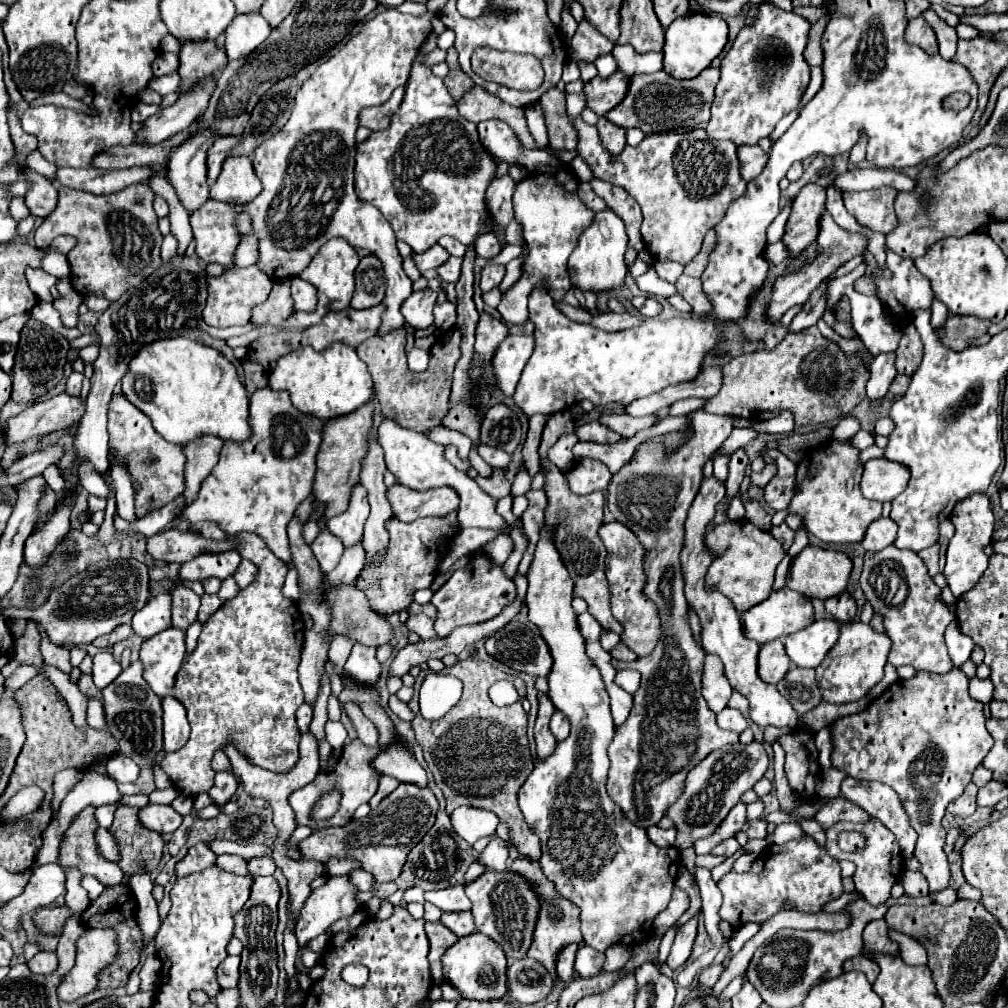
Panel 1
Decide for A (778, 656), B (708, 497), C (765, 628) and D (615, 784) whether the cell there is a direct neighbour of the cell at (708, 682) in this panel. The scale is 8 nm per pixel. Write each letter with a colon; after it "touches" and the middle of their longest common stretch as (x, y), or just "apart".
A: apart
B: touches (723, 669)
C: apart
D: touches (701, 688)

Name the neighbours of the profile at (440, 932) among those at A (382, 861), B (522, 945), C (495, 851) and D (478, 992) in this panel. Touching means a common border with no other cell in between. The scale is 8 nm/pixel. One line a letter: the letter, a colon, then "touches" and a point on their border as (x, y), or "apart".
A: apart
B: apart
C: apart
D: touches (448, 948)

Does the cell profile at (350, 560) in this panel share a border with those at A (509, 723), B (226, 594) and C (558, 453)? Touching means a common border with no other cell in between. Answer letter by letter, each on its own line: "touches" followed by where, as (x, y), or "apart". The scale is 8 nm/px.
A: apart
B: apart
C: apart

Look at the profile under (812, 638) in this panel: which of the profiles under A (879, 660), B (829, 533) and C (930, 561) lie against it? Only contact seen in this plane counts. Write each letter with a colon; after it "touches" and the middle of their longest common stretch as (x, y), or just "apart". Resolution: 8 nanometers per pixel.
A: touches (831, 647)
B: apart
C: apart

